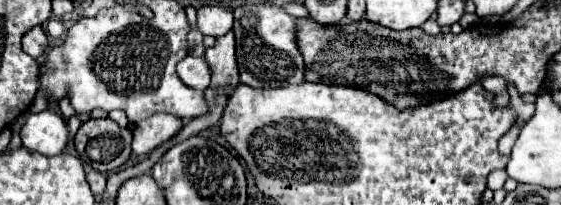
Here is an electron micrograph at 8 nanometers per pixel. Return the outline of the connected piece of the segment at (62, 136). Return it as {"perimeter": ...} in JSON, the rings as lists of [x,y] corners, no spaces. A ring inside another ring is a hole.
{"perimeter":[[[47,109],[43,113],[29,115],[21,129],[23,145],[41,155],[59,155],[69,143],[69,129],[61,115]]]}

